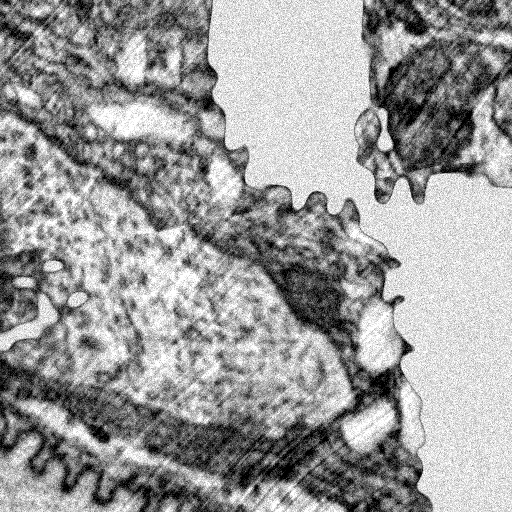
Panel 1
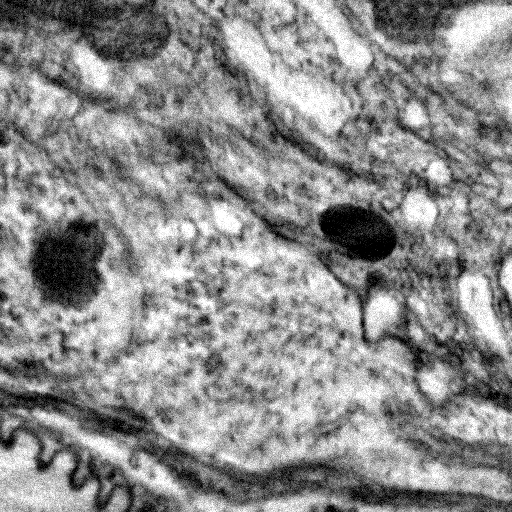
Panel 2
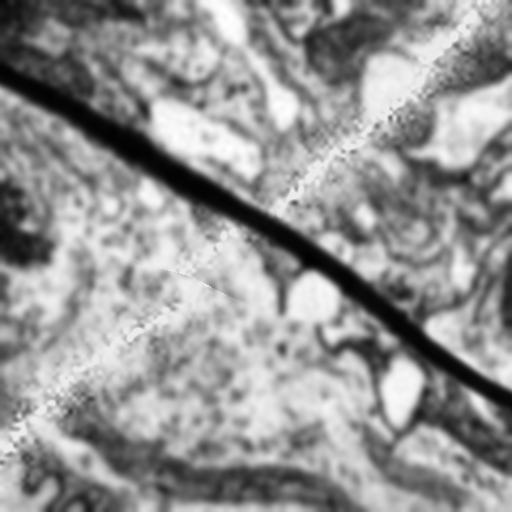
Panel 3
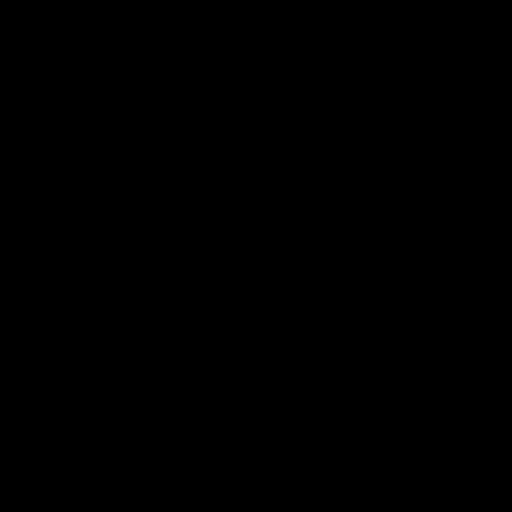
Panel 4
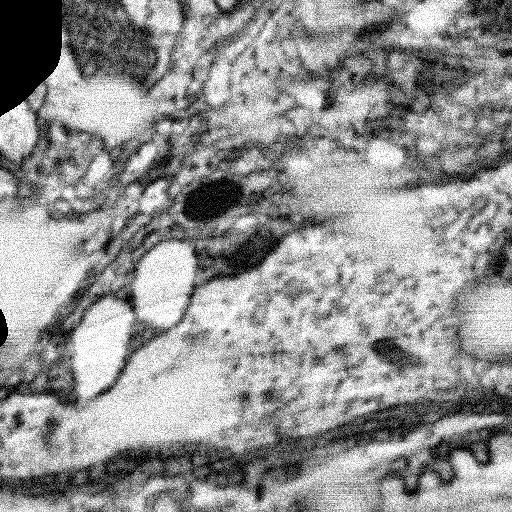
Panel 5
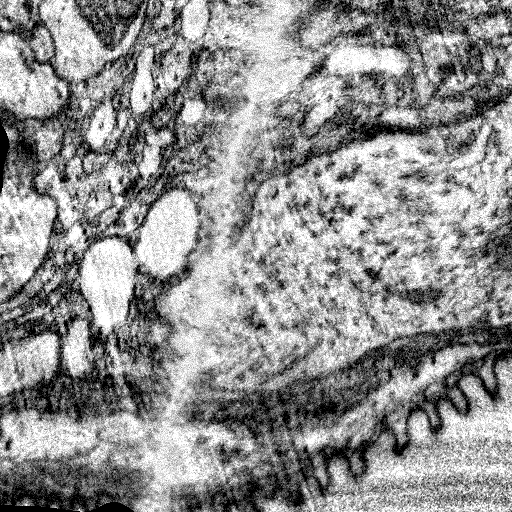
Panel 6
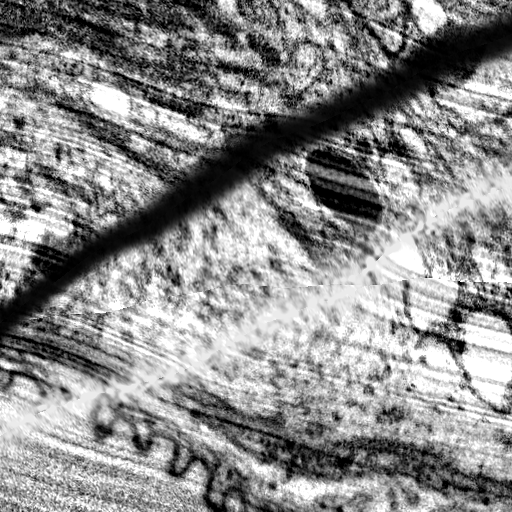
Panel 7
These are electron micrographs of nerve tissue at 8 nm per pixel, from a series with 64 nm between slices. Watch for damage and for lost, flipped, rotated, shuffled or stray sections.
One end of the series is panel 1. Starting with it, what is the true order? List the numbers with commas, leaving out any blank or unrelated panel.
1, 6, 5, 7, 3, 2

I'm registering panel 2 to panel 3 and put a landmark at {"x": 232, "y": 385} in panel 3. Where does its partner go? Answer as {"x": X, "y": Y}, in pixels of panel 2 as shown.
{"x": 284, "y": 386}

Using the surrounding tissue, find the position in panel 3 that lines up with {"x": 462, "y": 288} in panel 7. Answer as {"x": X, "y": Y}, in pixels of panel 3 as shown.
{"x": 351, "y": 308}

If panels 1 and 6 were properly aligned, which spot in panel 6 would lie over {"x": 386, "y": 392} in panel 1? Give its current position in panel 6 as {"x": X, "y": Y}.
{"x": 144, "y": 284}

